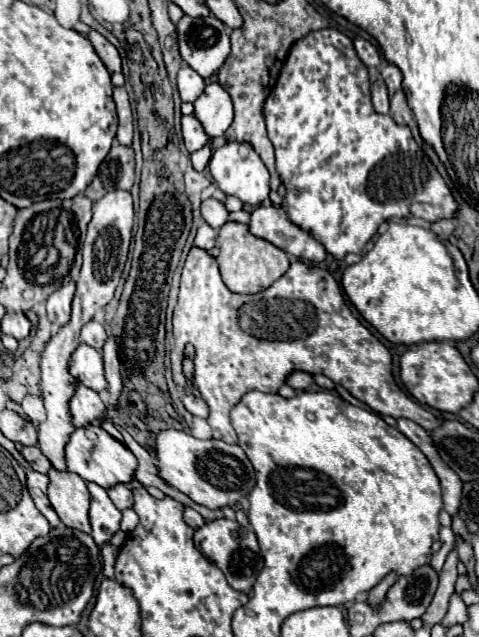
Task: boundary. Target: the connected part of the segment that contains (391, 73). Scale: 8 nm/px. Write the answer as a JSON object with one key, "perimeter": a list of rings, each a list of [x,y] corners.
{"perimeter":[[[386,63],[386,65],[384,65],[384,69],[382,69],[382,79],[386,81],[390,95],[392,95],[394,91],[398,91],[400,85],[402,85],[402,73],[400,73],[400,69],[398,69],[396,65],[392,65],[392,63]]]}

